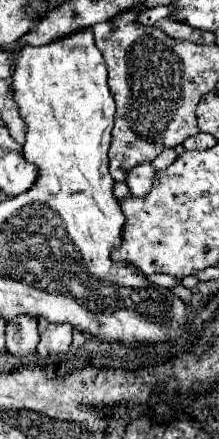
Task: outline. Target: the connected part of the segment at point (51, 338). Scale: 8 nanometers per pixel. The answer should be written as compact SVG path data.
M38 320L38 332L40 332L38 354L42 358L52 354L64 356L70 350L72 328L68 328L68 324L48 324L46 320Z

